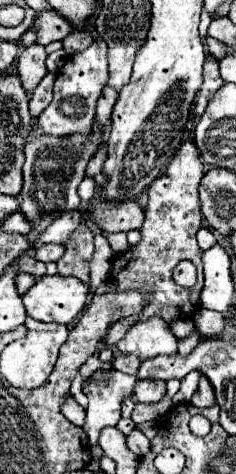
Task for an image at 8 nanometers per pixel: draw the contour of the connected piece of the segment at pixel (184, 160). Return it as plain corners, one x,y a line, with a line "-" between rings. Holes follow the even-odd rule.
184,142
178,150
178,154
168,164
166,172
158,176
150,188
148,188
148,206
146,206
146,218
140,228
142,240
136,246
130,246
126,252
116,254
112,260
110,270
110,282
118,290
126,288
140,288
146,294
146,306
140,316
128,316
118,320
116,324
110,324
106,334
106,344
116,344
124,338
128,328
136,324
136,320
148,320
150,316
160,316
168,324
178,318
192,318
200,310
200,292
204,284
203,264
200,250
196,242
196,232
202,226
202,212
200,212
200,200
198,200
198,184
204,176
204,166
200,162
198,150
194,142
-
180,260
190,260
198,268
198,280
194,288
182,288
172,280
172,270

